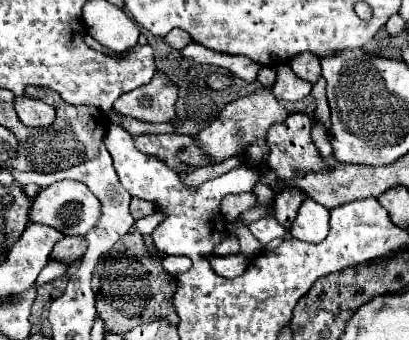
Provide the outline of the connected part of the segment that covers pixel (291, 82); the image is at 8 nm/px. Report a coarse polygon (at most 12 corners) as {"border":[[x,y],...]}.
{"border":[[289,64],[277,68],[273,94],[297,102],[311,92],[311,84],[297,78]]}

